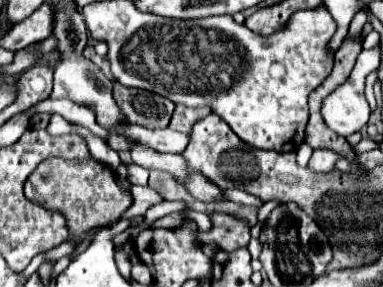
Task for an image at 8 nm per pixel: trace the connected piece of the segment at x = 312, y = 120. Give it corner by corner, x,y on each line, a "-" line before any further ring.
309,99
309,123
307,123
307,143
315,147
327,147
335,149
337,153
347,153
347,159
355,159
355,153
349,149
351,145
341,135
335,135
321,117
321,101

